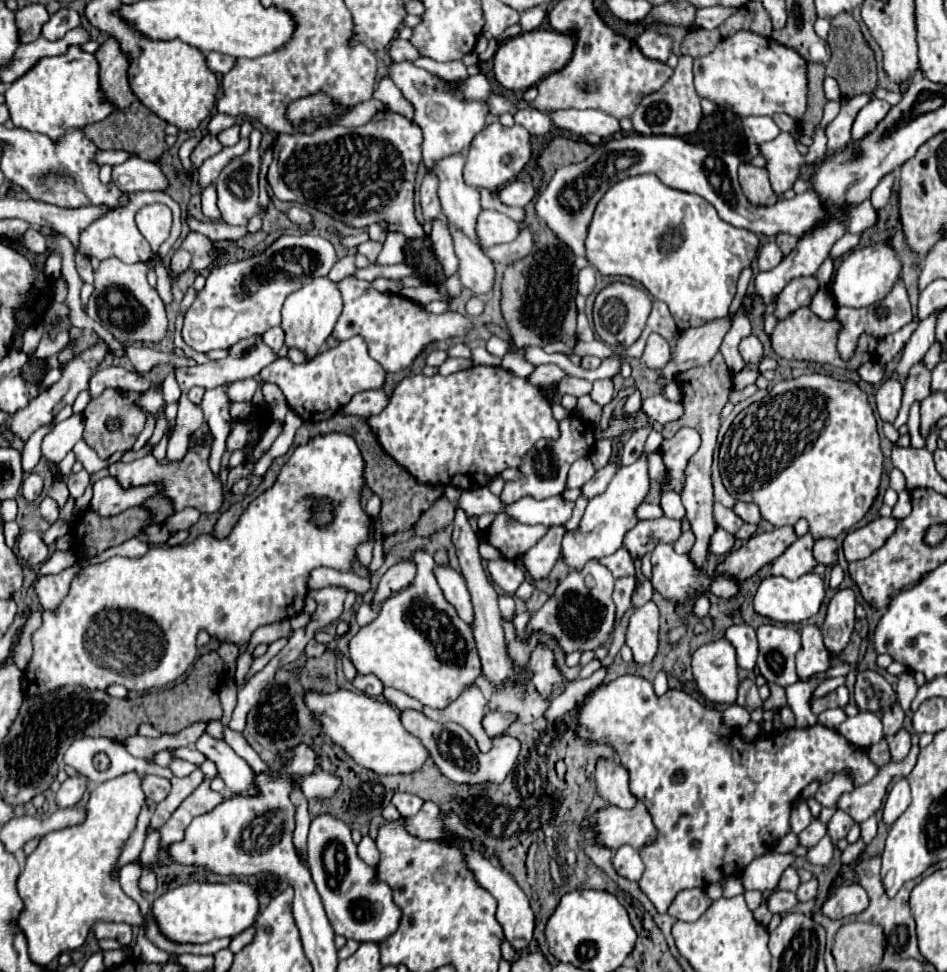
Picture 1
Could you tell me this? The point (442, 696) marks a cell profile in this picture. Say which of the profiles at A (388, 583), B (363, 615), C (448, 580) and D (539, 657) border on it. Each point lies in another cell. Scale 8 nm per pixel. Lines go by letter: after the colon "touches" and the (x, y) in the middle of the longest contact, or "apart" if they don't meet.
A: touches (405, 586)
B: touches (372, 619)
C: touches (447, 599)
D: apart

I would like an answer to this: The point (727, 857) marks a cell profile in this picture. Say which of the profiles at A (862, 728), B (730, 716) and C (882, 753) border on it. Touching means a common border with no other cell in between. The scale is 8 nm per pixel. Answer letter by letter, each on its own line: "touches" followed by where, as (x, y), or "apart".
A: touches (848, 741)
B: touches (723, 722)
C: touches (871, 759)

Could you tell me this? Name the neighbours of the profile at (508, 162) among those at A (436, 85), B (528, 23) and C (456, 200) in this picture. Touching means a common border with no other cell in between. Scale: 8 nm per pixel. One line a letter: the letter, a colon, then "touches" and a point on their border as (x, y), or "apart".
A: touches (475, 136)
B: apart
C: touches (463, 178)

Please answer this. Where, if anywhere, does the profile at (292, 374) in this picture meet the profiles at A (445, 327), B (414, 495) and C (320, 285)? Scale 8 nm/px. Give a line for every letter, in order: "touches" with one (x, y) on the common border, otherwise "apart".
A: touches (367, 350)
B: touches (322, 420)
C: touches (316, 353)

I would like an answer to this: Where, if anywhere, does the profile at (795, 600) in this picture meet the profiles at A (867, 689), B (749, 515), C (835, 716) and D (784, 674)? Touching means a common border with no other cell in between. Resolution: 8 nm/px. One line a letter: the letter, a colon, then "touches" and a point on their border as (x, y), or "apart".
A: apart
B: apart
C: apart
D: touches (784, 623)

